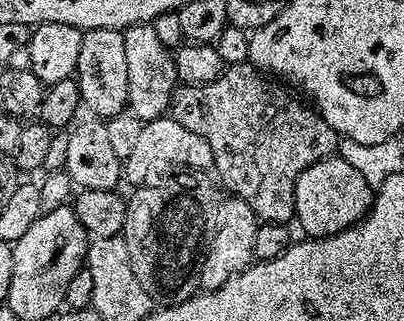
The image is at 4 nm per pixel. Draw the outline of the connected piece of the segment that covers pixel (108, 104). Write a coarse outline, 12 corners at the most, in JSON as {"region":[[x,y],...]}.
{"region":[[119,29],[83,31],[74,75],[103,121],[128,107]]}

